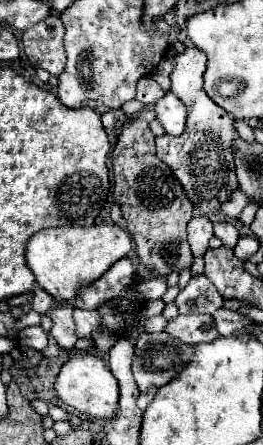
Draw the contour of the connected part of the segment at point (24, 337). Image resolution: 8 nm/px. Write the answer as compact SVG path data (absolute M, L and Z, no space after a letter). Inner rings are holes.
M40 325L24 327L24 329L20 329L16 333L16 343L18 345L26 345L26 347L36 349L36 351L44 351L44 347L48 345L48 335Z

